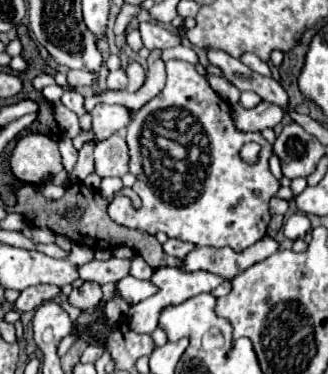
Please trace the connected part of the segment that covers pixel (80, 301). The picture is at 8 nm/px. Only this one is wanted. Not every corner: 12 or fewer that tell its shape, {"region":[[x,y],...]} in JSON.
{"region":[[85,282],[73,288],[69,304],[85,310],[101,302],[101,286]]}

